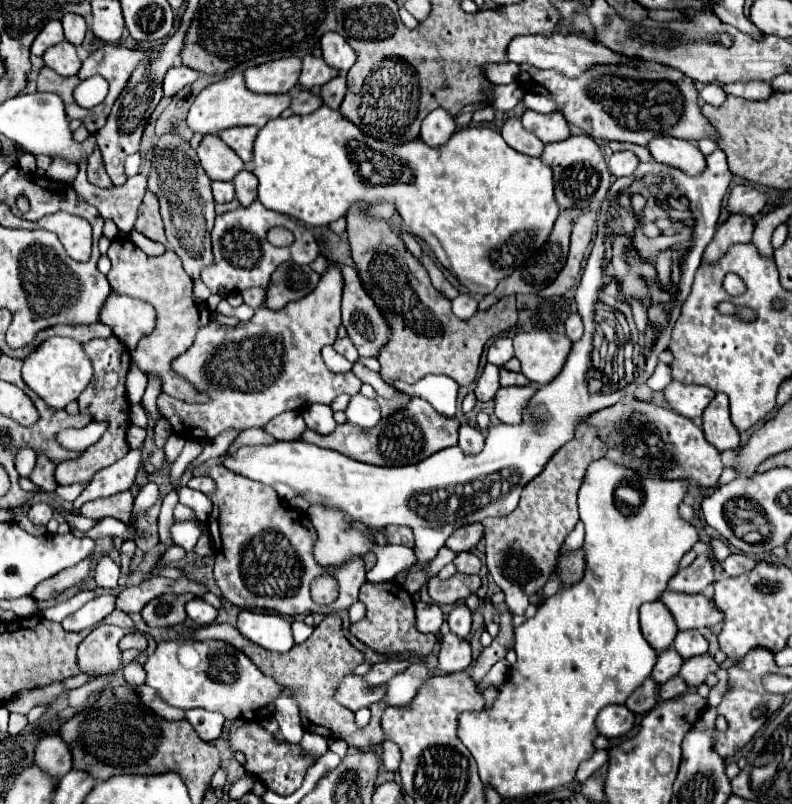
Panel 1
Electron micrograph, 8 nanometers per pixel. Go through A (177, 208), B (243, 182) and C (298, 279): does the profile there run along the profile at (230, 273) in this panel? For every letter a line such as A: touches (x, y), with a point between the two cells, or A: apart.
A: touches (212, 253)
B: touches (250, 204)
C: touches (283, 263)

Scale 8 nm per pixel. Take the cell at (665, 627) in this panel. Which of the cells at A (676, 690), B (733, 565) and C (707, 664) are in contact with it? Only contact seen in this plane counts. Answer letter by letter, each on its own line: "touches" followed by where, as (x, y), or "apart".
A: apart
B: apart
C: apart

